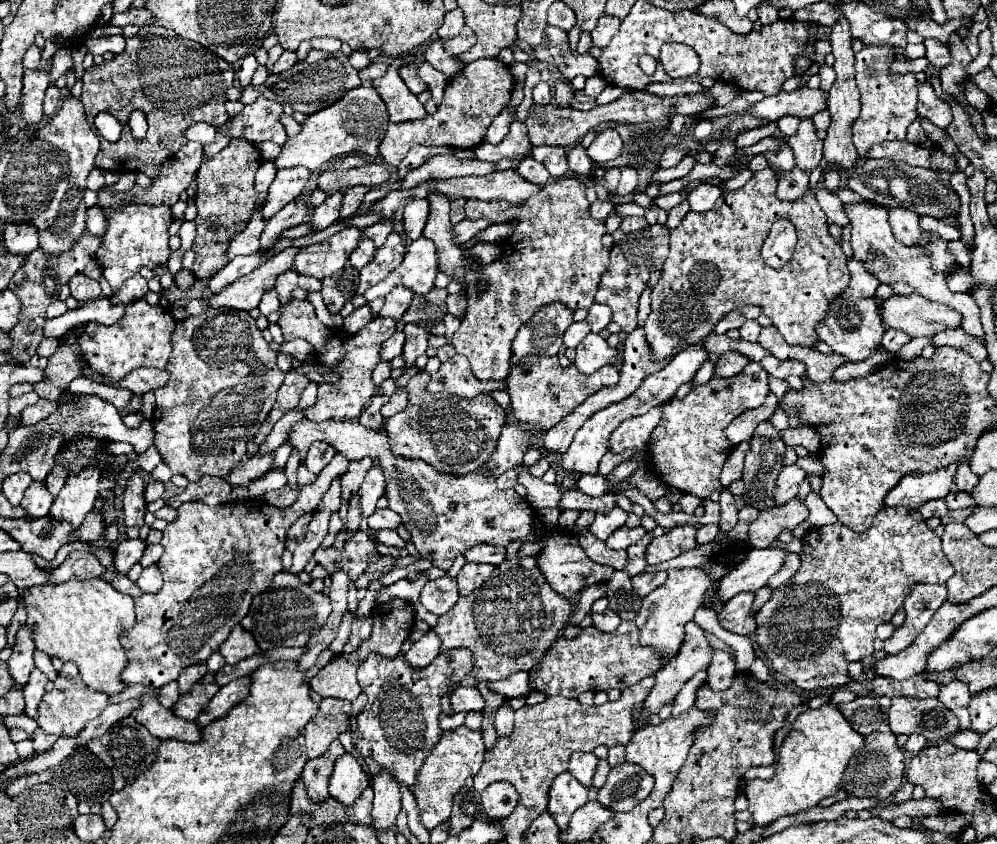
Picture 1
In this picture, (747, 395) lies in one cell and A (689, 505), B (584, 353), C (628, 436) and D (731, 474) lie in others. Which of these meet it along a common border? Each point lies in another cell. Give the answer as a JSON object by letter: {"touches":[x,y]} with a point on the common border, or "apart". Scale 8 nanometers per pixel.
{"A":{"touches":[693,494]},"B":"apart","C":{"touches":[655,426]},"D":{"touches":[722,467]}}

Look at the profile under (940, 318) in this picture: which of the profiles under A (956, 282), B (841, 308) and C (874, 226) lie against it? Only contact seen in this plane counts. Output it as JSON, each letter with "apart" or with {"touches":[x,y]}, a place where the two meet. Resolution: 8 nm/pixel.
{"A":"apart","B":{"touches":[880,315]},"C":{"touches":[934,301]}}

